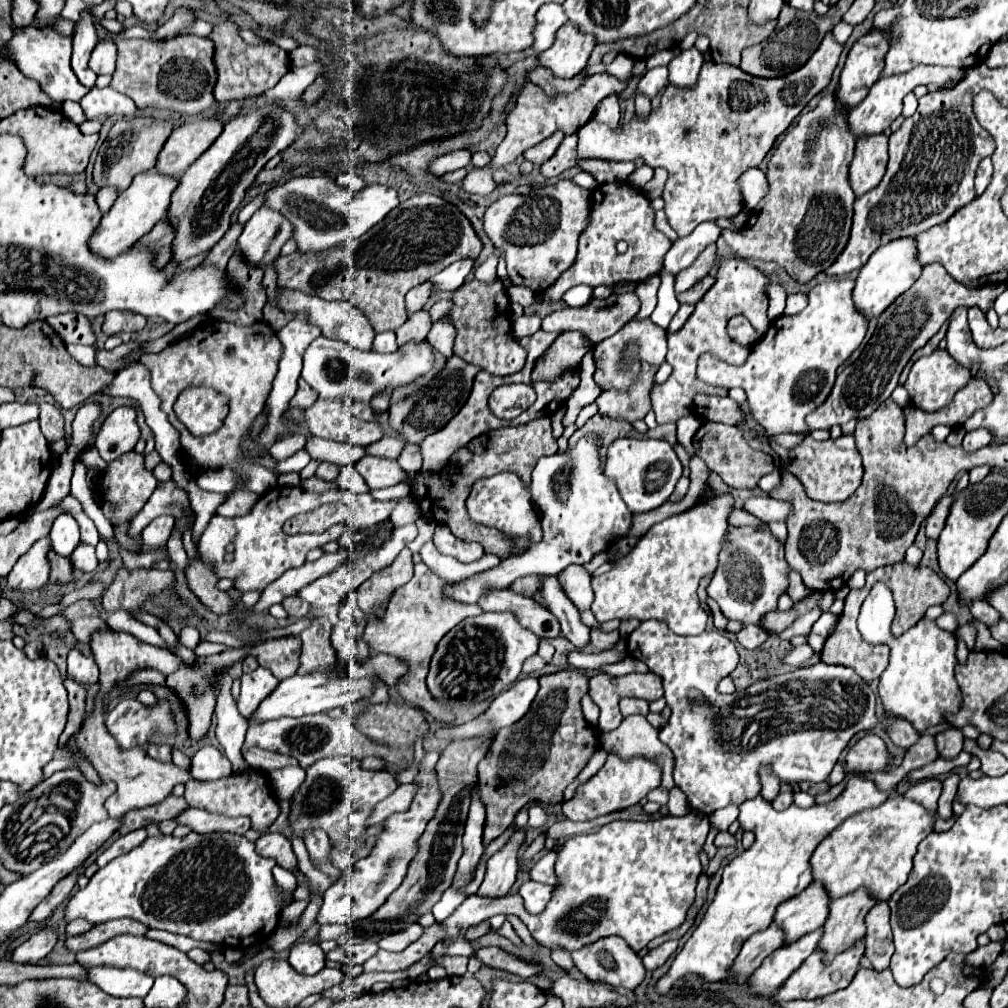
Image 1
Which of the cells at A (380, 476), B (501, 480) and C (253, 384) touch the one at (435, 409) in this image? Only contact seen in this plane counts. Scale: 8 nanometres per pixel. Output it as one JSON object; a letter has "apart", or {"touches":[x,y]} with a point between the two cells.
{"A":"apart","B":"apart","C":"apart"}

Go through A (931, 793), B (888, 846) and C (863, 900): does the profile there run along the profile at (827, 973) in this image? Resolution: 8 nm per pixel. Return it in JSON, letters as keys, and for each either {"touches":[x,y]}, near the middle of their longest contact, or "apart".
{"A":"apart","B":"apart","C":{"touches":[838,953]}}

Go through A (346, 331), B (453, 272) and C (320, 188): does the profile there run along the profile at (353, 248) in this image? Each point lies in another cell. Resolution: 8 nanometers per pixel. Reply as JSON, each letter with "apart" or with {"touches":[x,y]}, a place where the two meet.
{"A":{"touches":[334,300]},"B":{"touches":[449,265]},"C":{"touches":[349,239]}}

